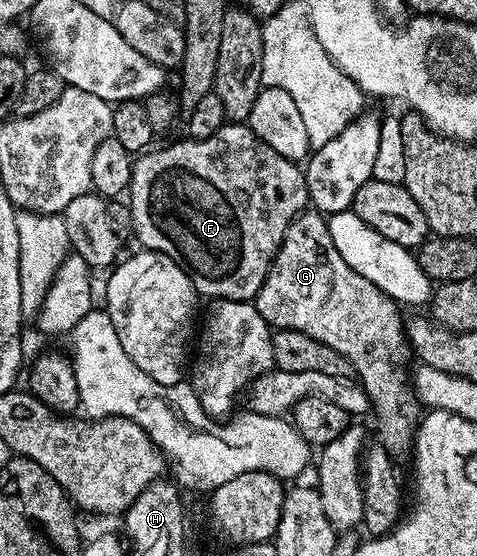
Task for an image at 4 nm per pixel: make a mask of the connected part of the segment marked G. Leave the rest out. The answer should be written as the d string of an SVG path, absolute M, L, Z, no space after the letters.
M302 212L293 219L283 236L281 246L269 265L267 276L259 288L255 299L259 316L278 330L303 332L342 354L352 364L356 377L369 397L372 413L377 413L377 434L379 445L389 457L400 460L413 448L413 435L423 417L423 407L417 400L417 393L407 381L407 370L401 365L411 358L409 340L405 337L405 322L399 311L398 303L388 298L367 276L359 276L335 248L331 240L326 215L316 212Z

